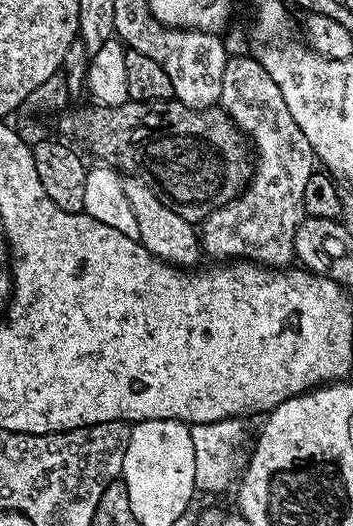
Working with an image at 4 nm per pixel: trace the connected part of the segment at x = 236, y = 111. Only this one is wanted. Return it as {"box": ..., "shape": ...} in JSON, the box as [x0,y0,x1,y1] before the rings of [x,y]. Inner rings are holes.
{"box":[200,57,316,268],"shape":[[[227,57],[222,77],[222,97],[220,106],[226,109],[233,125],[247,139],[254,141],[252,146],[252,173],[245,190],[233,198],[228,204],[216,208],[200,223],[200,246],[214,257],[214,260],[249,260],[271,268],[286,268],[295,261],[294,233],[304,215],[304,184],[308,184],[308,176],[316,173],[314,149],[308,144],[308,136],[300,132],[300,124],[292,120],[292,112],[288,112],[288,104],[284,104],[284,96],[280,96],[280,88],[276,88],[276,80],[268,76],[268,72],[258,63],[257,58]]]}

